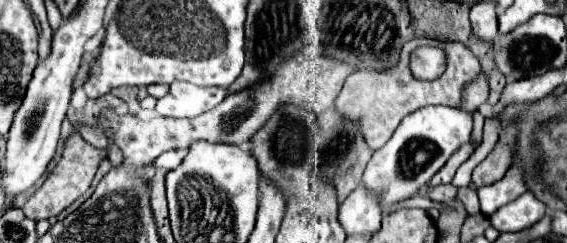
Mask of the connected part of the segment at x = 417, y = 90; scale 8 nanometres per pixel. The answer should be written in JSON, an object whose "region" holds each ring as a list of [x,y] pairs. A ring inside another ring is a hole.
{"region":[[[415,38],[403,46],[401,60],[391,72],[355,72],[355,74],[351,74],[339,94],[337,106],[341,108],[341,112],[345,116],[349,116],[351,120],[357,120],[361,124],[367,144],[375,150],[375,148],[381,148],[391,138],[391,132],[395,132],[395,128],[399,126],[403,116],[411,114],[415,108],[421,108],[427,104],[443,104],[443,106],[459,108],[463,102],[465,86],[469,82],[473,82],[479,74],[481,74],[481,66],[479,66],[477,58],[463,44]],[[421,46],[443,48],[447,54],[447,68],[435,80],[417,80],[411,76],[409,58]]]}

